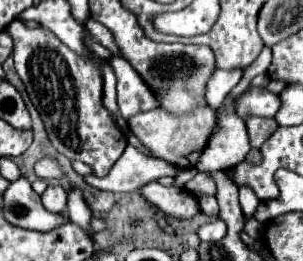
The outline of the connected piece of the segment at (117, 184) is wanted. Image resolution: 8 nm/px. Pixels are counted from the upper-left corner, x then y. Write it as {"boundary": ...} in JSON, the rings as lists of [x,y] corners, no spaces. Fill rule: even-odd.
{"boundary":[[[127,146],[123,158],[111,168],[111,174],[105,178],[97,178],[93,174],[83,176],[83,180],[97,188],[97,190],[111,190],[111,192],[133,192],[141,186],[159,180],[161,176],[177,176],[181,168],[171,166],[165,160],[153,160],[143,156],[137,148]]]}

